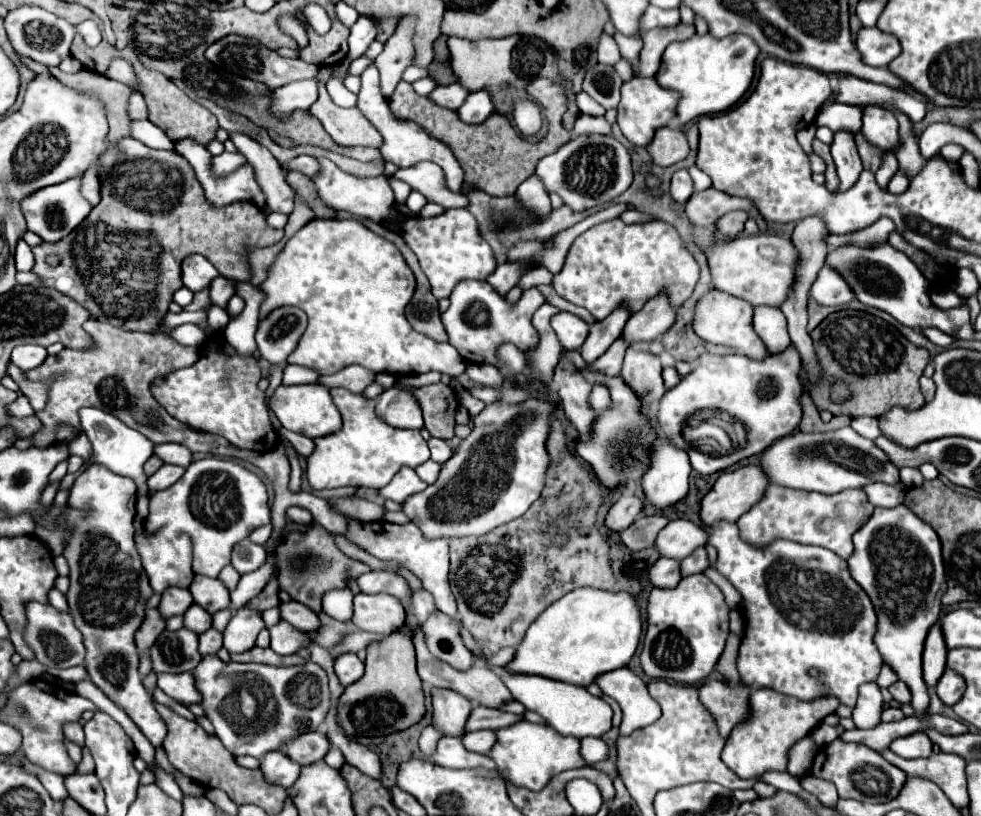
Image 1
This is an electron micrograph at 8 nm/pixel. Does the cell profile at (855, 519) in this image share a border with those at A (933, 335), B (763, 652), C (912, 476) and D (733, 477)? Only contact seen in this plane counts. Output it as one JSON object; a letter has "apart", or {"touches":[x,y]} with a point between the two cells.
{"A":"apart","B":{"touches":[790,540]},"C":"apart","D":{"touches":[755,504]}}

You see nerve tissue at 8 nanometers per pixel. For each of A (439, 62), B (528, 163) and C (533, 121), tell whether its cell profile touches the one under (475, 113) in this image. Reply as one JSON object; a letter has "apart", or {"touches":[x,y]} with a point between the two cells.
{"A":"apart","B":{"touches":[472,123]},"C":"apart"}

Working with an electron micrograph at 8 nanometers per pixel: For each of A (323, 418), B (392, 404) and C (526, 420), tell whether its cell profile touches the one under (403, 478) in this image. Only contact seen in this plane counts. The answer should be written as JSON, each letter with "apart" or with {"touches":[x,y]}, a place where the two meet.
{"A":"apart","B":"apart","C":{"touches":[414,493]}}

